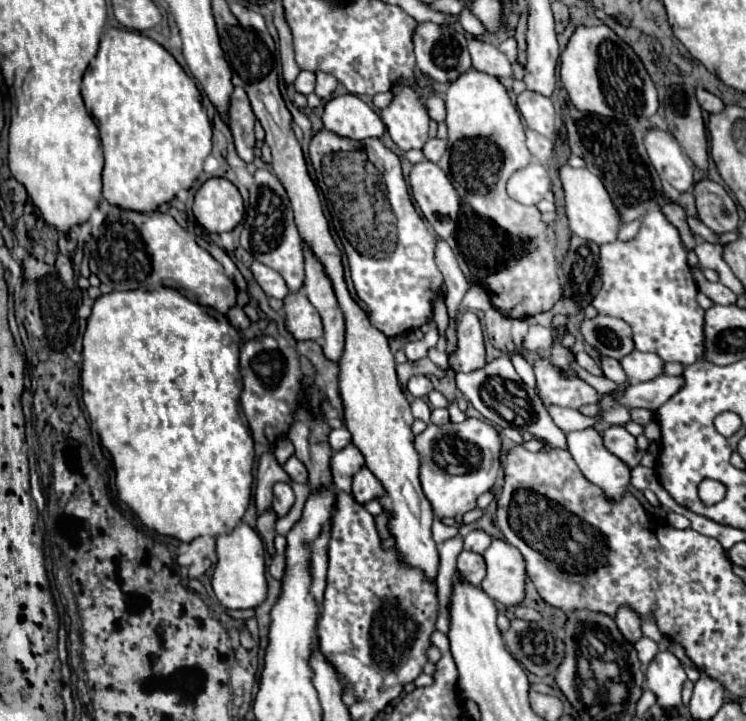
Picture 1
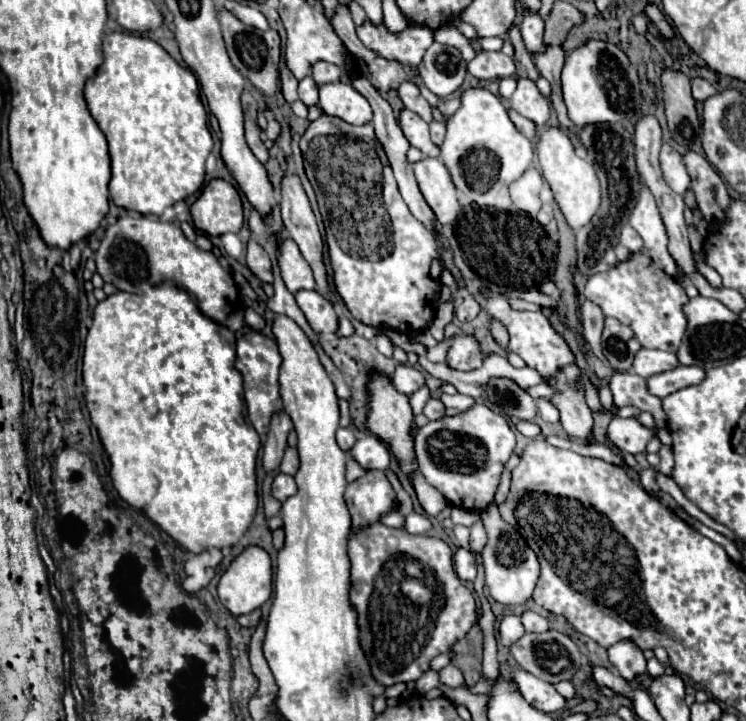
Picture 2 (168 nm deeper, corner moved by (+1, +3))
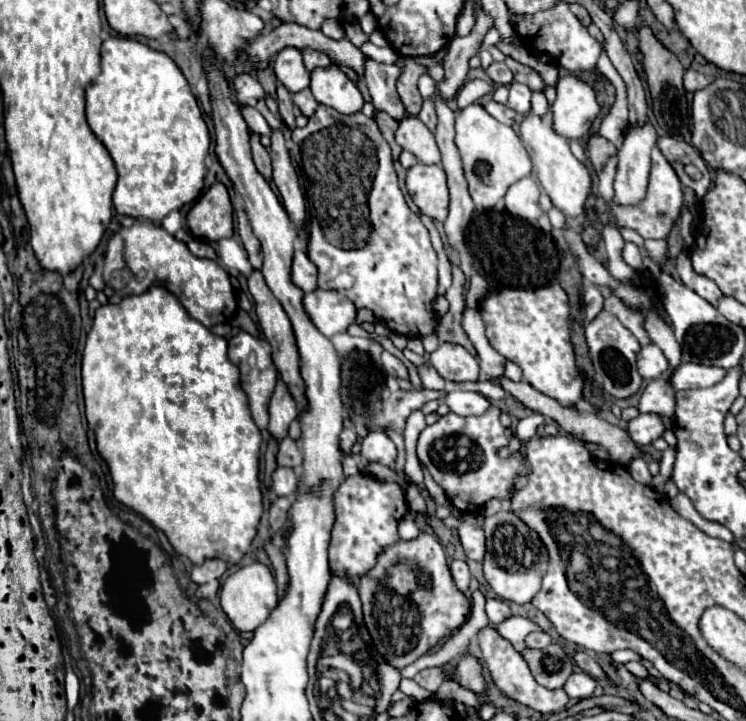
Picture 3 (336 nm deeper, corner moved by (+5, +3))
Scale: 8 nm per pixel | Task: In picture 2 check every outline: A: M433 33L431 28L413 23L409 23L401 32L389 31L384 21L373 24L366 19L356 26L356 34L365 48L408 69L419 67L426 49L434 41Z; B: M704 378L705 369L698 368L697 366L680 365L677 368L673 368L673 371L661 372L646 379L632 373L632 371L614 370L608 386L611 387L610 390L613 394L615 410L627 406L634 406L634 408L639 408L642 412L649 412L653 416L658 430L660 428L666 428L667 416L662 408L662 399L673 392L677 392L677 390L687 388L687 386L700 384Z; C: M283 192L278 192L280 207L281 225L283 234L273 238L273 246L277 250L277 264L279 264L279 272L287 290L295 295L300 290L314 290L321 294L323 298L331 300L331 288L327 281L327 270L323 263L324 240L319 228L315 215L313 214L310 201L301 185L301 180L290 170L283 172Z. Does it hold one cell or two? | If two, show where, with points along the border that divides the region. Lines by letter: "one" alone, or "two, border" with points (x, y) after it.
A: one
B: two, border (646, 379), (646, 389), (661, 399)
C: two, border (283, 233), (293, 240), (302, 257), (308, 263), (315, 282), (314, 288)

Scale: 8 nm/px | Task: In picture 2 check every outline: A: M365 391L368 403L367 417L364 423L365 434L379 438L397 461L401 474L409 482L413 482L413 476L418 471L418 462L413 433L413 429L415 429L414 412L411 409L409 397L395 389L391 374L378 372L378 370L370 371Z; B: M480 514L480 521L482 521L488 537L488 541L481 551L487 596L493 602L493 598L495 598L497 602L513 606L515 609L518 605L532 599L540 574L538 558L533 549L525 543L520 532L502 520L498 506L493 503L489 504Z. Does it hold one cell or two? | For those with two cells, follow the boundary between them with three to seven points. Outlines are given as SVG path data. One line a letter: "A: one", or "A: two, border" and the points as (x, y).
A: one
B: one

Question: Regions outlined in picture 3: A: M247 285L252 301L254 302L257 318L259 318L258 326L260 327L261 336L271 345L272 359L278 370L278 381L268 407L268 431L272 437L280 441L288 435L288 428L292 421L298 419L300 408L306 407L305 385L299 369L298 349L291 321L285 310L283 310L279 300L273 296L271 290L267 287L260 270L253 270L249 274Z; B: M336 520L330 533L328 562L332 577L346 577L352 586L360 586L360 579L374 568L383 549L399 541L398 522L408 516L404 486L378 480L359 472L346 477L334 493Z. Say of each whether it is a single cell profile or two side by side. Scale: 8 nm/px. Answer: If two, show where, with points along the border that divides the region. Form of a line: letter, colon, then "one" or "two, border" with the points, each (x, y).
A: two, border (279, 377), (288, 387), (299, 408)
B: one

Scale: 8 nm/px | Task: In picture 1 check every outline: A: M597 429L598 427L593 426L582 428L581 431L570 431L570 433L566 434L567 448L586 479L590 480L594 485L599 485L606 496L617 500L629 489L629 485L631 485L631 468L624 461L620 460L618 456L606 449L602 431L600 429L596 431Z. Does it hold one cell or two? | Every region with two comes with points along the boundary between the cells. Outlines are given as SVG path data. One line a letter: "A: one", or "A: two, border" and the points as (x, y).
A: one

